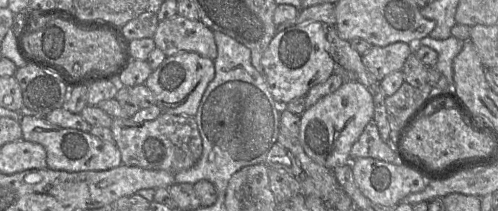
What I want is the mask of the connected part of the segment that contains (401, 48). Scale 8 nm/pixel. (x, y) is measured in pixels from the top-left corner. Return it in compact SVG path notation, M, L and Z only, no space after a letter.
M403 42L385 47L373 46L362 55L362 62L366 69L380 81L390 73L402 70L411 53L413 53L413 45Z

